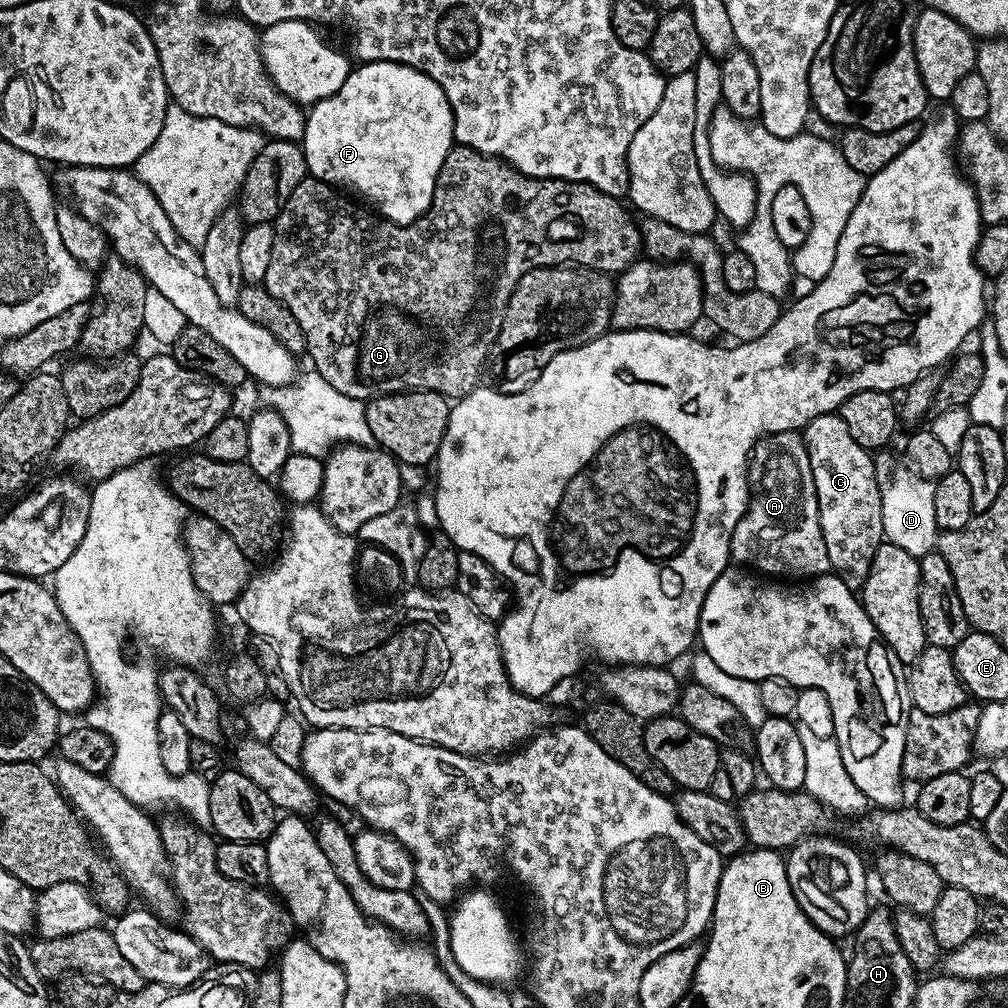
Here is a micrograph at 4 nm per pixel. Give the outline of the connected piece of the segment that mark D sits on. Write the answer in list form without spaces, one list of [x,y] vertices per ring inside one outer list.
[[[880,450],[874,456],[874,474],[878,482],[878,494],[882,498],[882,526],[884,540],[894,546],[902,546],[906,554],[925,556],[938,544],[938,529],[934,514],[934,484],[911,467],[907,459],[898,457],[892,450]]]

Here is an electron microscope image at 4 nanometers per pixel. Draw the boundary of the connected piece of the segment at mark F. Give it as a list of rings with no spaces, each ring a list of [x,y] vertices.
[[[389,60],[364,62],[356,67],[349,71],[346,82],[342,82],[334,94],[311,105],[307,113],[302,147],[308,176],[313,180],[325,180],[349,193],[357,192],[361,196],[359,199],[385,220],[412,224],[426,214],[432,204],[442,162],[446,162],[446,154],[454,146],[452,107],[442,86],[417,68],[391,64]]]

